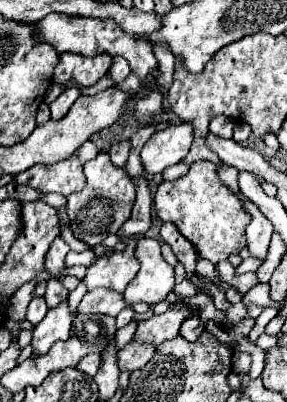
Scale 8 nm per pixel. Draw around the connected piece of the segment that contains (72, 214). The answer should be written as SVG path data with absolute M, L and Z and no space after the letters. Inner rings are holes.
M100 153L96 159L88 161L84 165L84 175L86 175L86 187L68 197L66 209L68 209L70 229L74 237L86 243L88 247L94 247L94 245L100 245L108 235L116 233L122 227L122 223L130 217L136 189L128 173L116 167L110 161L108 153Z

